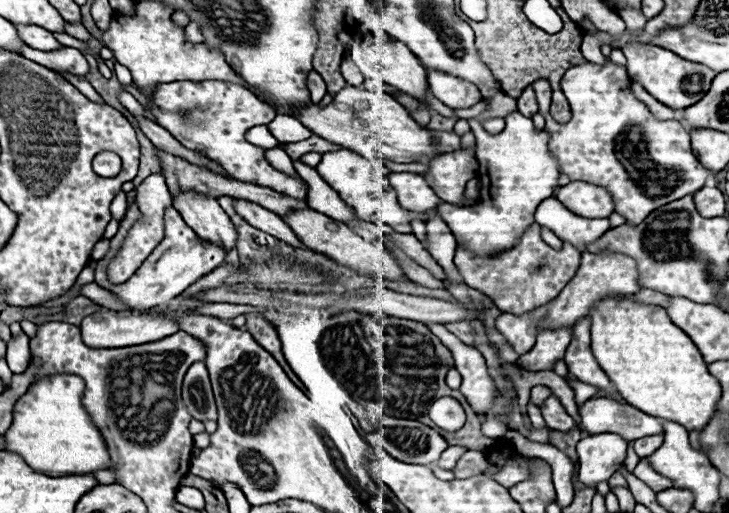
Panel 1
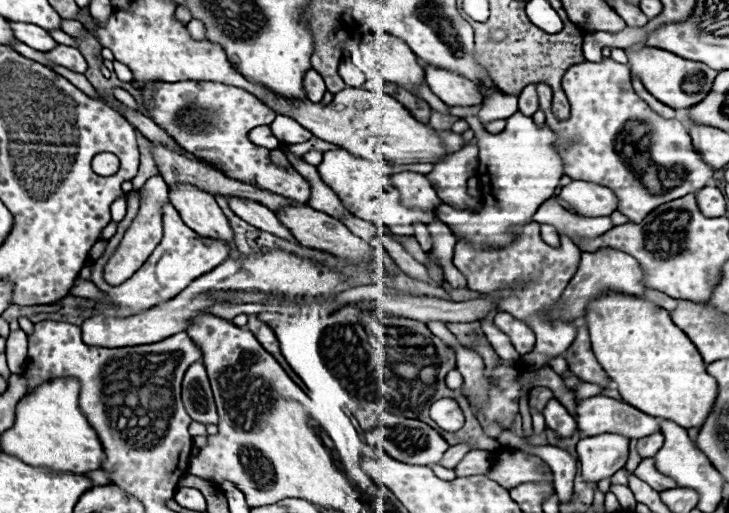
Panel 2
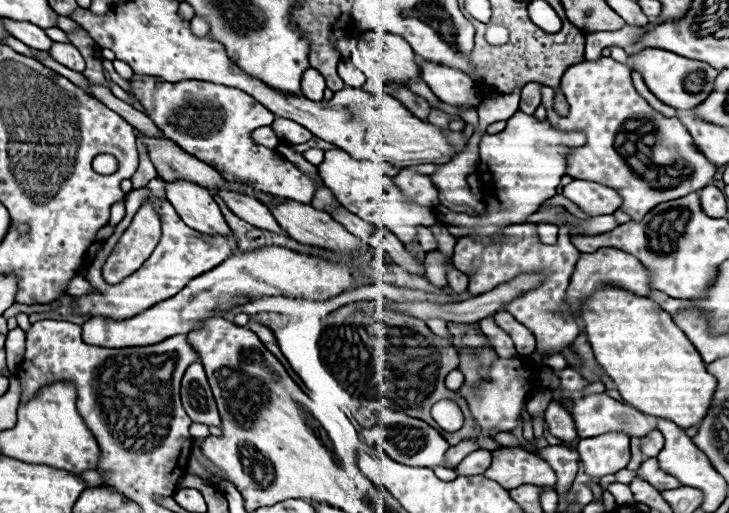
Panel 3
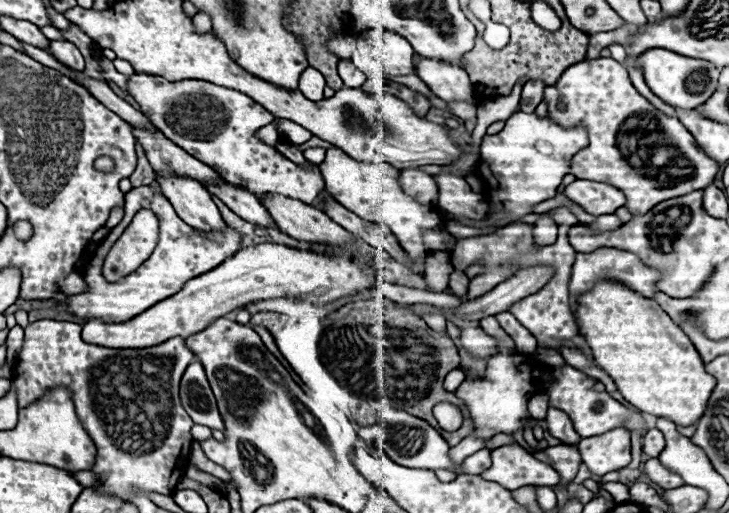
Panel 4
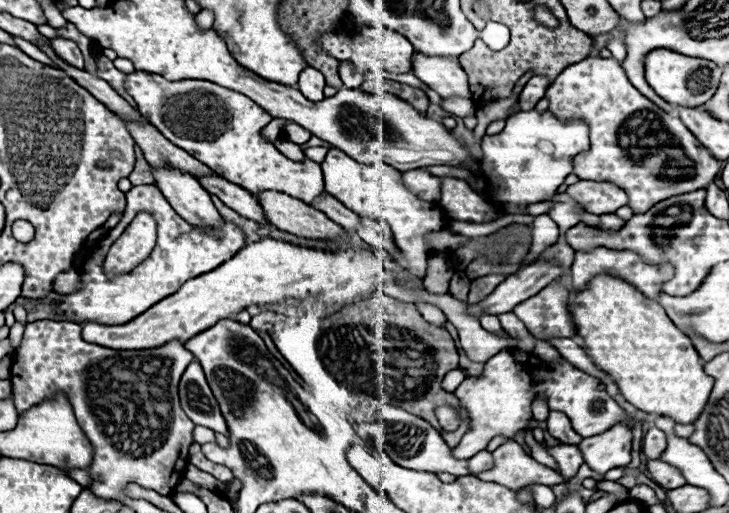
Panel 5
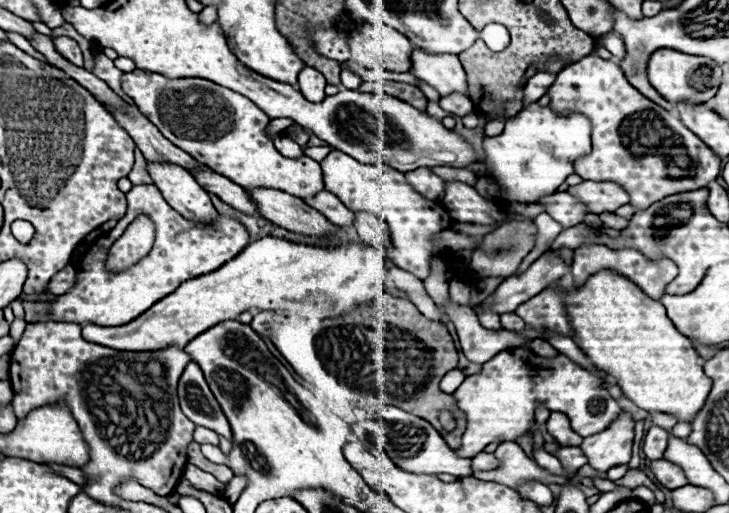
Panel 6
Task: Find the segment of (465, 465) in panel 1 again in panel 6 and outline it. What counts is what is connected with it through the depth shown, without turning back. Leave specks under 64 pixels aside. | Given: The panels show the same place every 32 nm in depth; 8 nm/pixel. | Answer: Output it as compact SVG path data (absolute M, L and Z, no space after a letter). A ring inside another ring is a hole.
M480 452L472 458L472 470L496 470L500 466L500 460L494 454Z

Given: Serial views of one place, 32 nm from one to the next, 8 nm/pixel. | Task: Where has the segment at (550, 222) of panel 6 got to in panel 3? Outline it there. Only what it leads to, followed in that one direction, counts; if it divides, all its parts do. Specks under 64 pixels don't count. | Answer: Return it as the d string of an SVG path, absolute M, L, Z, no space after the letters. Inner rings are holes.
M540 222L538 224L538 240L542 244L556 244L558 238L558 226L550 222Z

